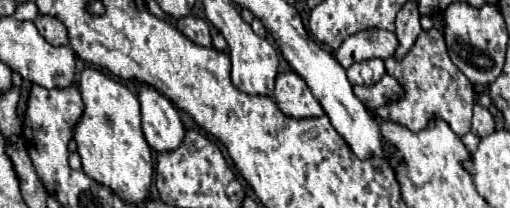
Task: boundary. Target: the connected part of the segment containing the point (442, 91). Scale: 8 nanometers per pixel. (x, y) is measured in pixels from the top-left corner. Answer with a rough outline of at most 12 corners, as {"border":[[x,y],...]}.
{"border":[[438,28],[422,30],[386,72],[406,96],[378,108],[412,132],[430,116],[470,132],[474,86]]}

